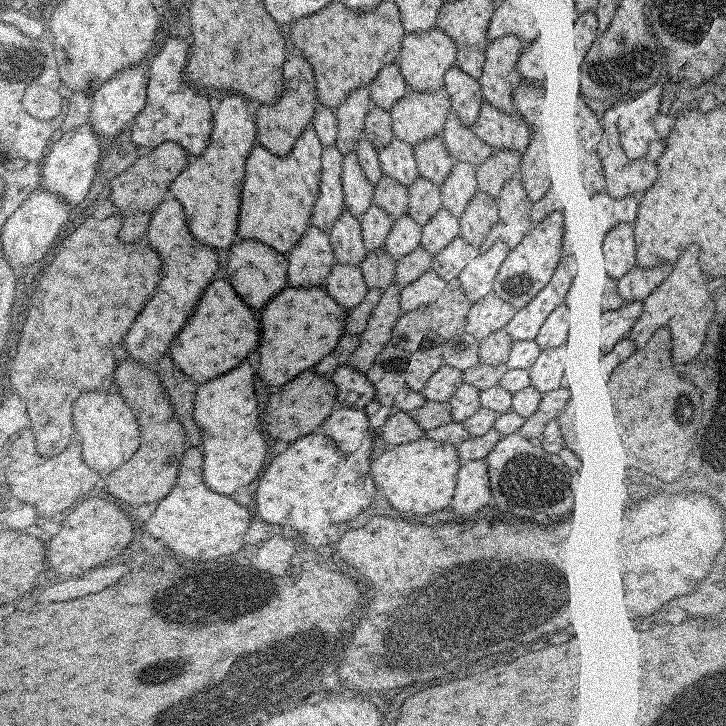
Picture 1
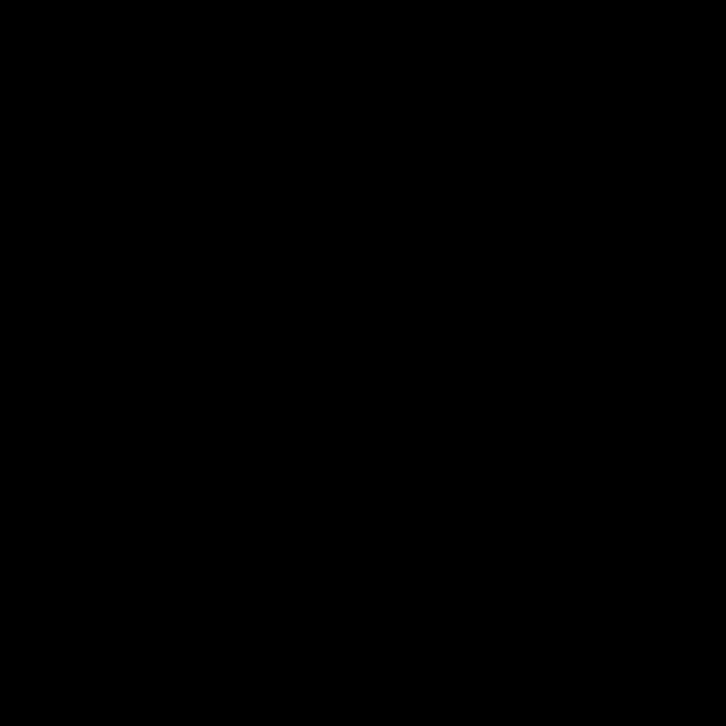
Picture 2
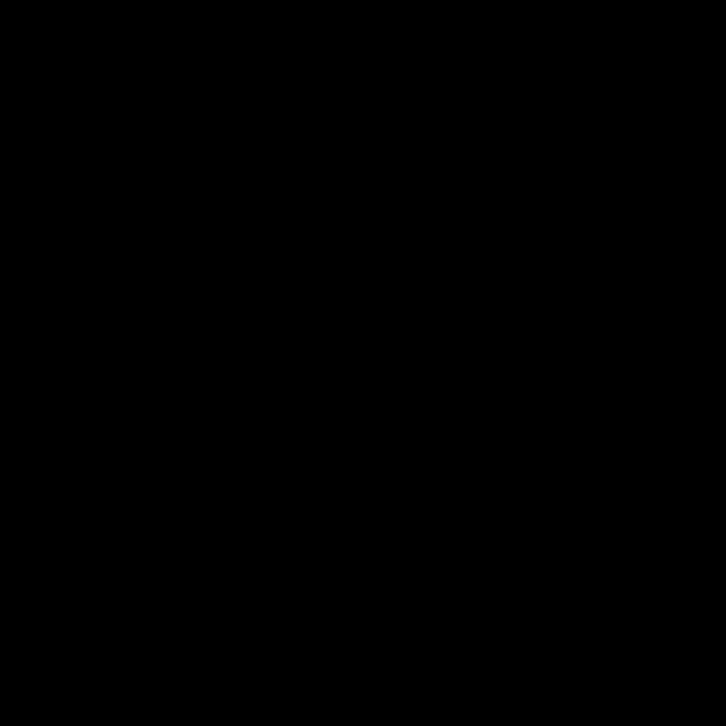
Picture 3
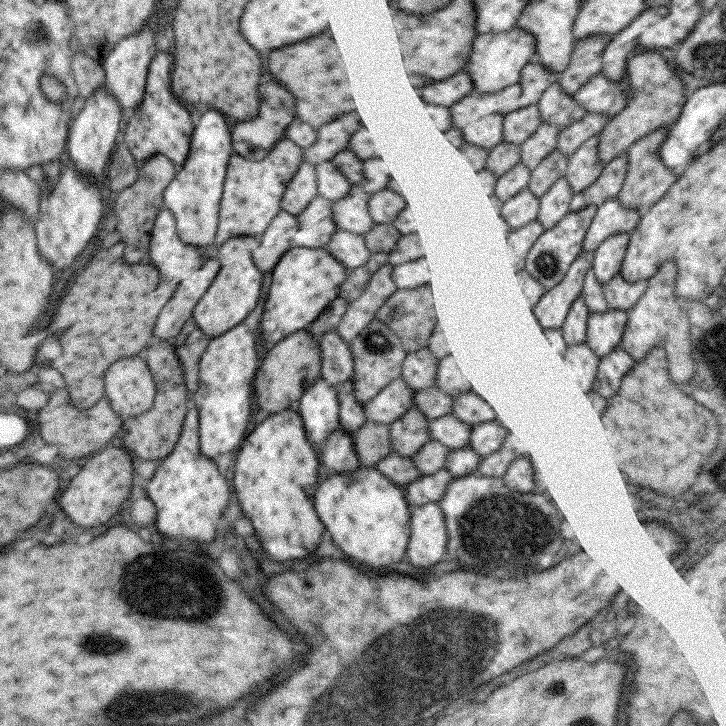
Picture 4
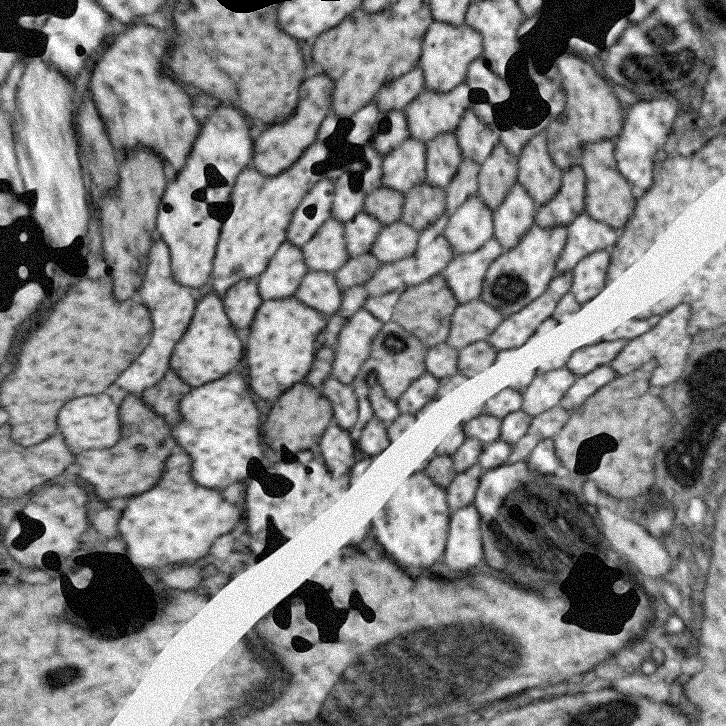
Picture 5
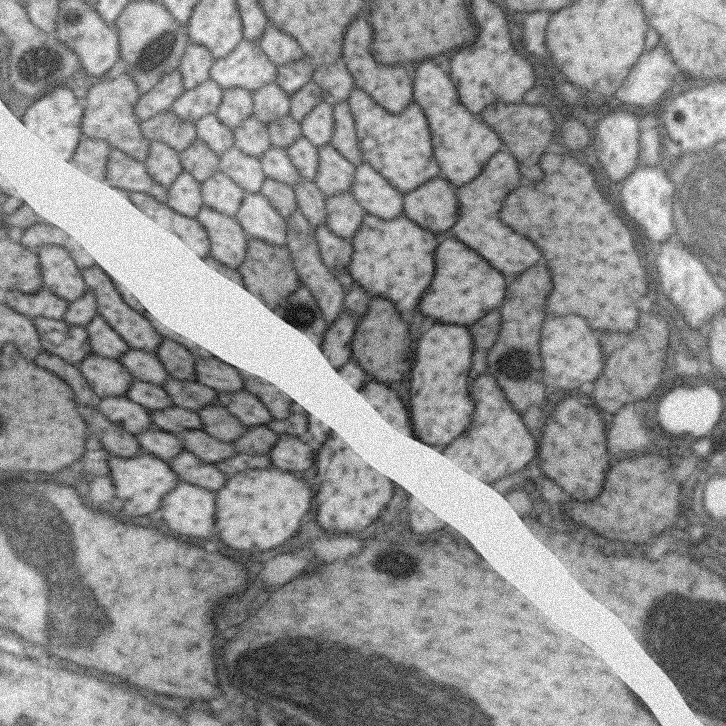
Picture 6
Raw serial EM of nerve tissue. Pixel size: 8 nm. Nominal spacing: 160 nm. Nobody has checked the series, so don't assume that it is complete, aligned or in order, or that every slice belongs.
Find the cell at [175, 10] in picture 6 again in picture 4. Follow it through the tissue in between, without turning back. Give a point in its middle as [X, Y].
[551, 17]

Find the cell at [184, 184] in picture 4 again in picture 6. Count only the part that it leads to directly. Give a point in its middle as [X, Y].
[463, 144]

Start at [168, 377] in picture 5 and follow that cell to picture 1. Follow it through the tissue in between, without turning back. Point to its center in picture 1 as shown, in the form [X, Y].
[182, 391]

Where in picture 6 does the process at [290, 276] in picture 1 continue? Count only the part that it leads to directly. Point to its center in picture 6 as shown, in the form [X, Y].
[378, 197]

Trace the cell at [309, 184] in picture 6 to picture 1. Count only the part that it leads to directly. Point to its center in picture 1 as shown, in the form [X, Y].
[379, 269]

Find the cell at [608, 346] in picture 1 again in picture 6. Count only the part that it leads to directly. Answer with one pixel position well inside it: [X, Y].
[69, 342]

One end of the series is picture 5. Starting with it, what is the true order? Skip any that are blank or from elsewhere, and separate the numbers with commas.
5, 4, 1, 6

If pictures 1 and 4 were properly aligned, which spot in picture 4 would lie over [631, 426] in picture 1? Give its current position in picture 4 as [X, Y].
[660, 436]

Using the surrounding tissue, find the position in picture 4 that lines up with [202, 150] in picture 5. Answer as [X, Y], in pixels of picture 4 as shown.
[191, 152]

